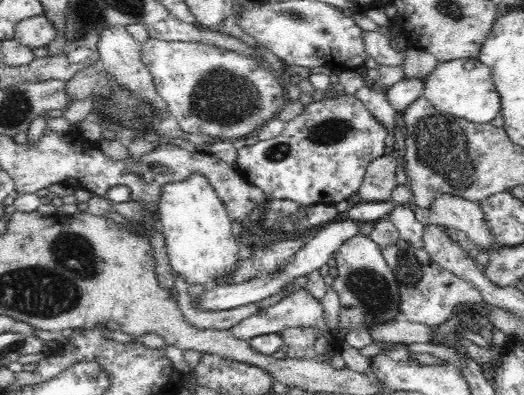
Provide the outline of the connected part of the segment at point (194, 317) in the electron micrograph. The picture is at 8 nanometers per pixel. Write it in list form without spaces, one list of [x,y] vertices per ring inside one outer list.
[[[172,271],[172,277],[175,290],[178,292],[177,303],[179,304],[182,316],[184,320],[187,320],[196,328],[227,330],[262,310],[262,308],[257,306],[257,302],[254,302],[254,304],[246,304],[246,306],[240,306],[240,308],[232,308],[232,310],[200,311],[200,309],[194,307],[193,298],[186,292],[187,285],[185,282],[174,271]]]

